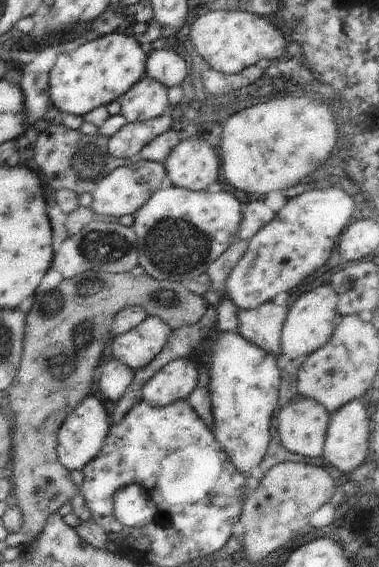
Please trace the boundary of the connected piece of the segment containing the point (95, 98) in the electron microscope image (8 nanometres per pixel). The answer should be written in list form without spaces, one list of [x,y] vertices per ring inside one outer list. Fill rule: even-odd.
[[[116,31],[104,33],[70,53],[59,53],[49,71],[49,104],[57,107],[63,114],[74,113],[81,116],[96,107],[108,105],[145,76],[147,56],[134,37]]]

